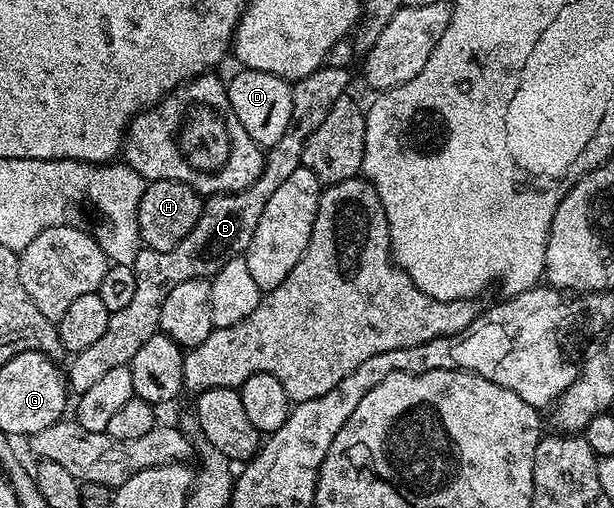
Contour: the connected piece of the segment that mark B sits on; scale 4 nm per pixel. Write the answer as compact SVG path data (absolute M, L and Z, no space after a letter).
M333 64L323 65L321 70L312 72L308 76L297 79L293 83L292 92L292 120L288 120L288 128L284 128L284 136L276 140L276 144L269 147L264 158L262 174L244 190L234 190L230 194L212 194L205 199L200 220L196 220L196 228L176 244L168 252L143 248L138 251L134 261L134 275L136 276L136 292L132 300L120 312L111 314L108 320L108 329L104 336L96 340L84 352L73 355L68 370L68 386L75 395L88 392L96 380L100 380L112 368L129 366L130 361L140 352L140 347L148 341L148 336L159 333L158 321L160 308L164 300L168 300L168 292L176 288L184 280L206 278L212 276L229 258L245 255L248 244L252 240L252 232L256 232L256 224L260 224L260 215L268 205L268 200L292 172L302 165L304 144L320 123L324 116L328 116L328 108L336 104L336 100L347 93L350 86L350 73L347 67L338 67Z

